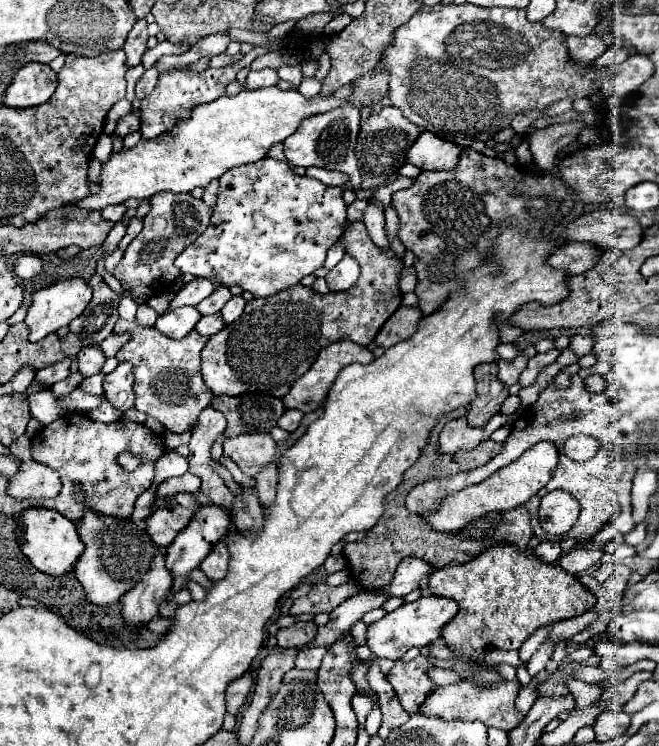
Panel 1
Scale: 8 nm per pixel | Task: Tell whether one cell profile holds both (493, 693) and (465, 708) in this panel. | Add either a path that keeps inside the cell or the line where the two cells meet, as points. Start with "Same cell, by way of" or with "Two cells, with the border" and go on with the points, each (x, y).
Same cell, by way of (479, 705)

